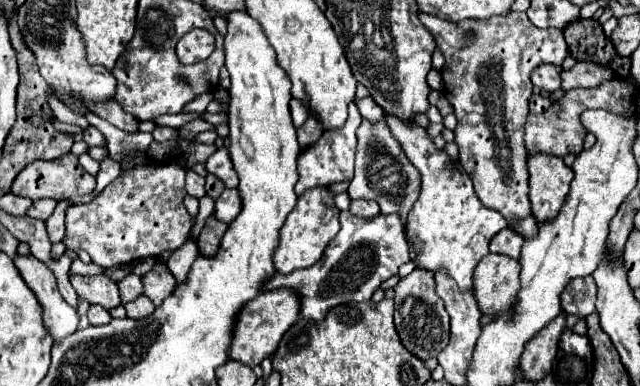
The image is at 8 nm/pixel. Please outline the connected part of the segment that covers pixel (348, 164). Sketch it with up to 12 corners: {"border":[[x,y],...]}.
{"border":[[360,112],[298,156],[296,194],[354,174]]}

